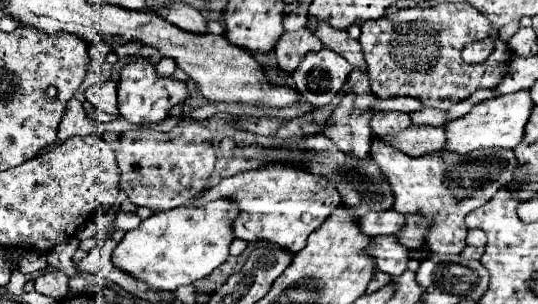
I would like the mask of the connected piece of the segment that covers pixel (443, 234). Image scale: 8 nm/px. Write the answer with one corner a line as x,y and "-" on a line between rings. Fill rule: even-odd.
378,136
372,138
370,158
380,166
386,182
394,192
394,208
406,214
420,212
426,214
428,220
432,220
426,246
436,254
460,254
466,246
468,232
468,228
464,226
464,216
470,210
484,206
494,196
494,192
500,188
500,176
502,186
506,186
512,180
514,172
520,170
518,160
500,164
466,160
460,154
448,150
424,156
408,156

